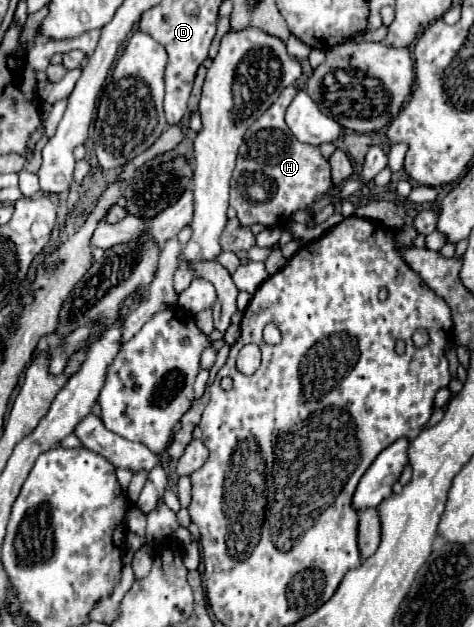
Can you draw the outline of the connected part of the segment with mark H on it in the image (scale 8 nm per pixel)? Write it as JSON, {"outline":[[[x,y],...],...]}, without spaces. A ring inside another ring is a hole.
{"outline":[[[294,86],[284,88],[278,100],[244,134],[230,182],[230,206],[238,212],[238,220],[244,226],[280,226],[296,210],[322,200],[332,188],[330,164],[320,154],[320,148],[298,142],[284,122],[284,112],[296,94]]]}

